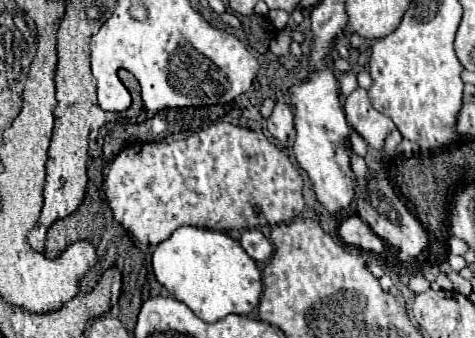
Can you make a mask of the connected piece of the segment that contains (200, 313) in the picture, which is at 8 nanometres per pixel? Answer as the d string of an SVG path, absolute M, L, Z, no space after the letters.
M194 226L178 228L168 240L160 242L152 254L152 270L156 280L182 300L200 320L218 322L228 314L250 314L260 300L262 280L256 262L244 248L216 230Z

